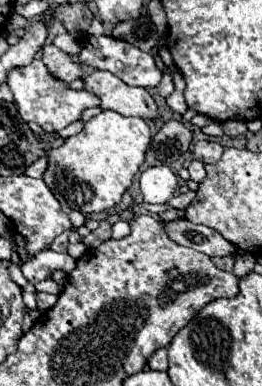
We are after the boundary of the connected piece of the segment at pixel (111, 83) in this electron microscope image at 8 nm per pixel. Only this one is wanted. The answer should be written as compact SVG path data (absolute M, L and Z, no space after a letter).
M94 71L84 77L84 89L102 99L100 107L116 111L124 117L136 115L146 121L158 119L158 107L150 93L142 87L130 87L110 71Z

